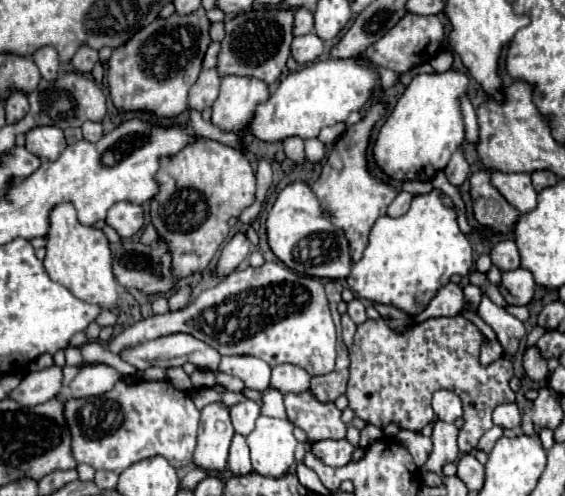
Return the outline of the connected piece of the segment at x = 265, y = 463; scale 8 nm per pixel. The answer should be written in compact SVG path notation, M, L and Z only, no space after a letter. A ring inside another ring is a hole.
M260 415L254 431L246 437L252 467L264 477L282 477L294 465L294 421Z

